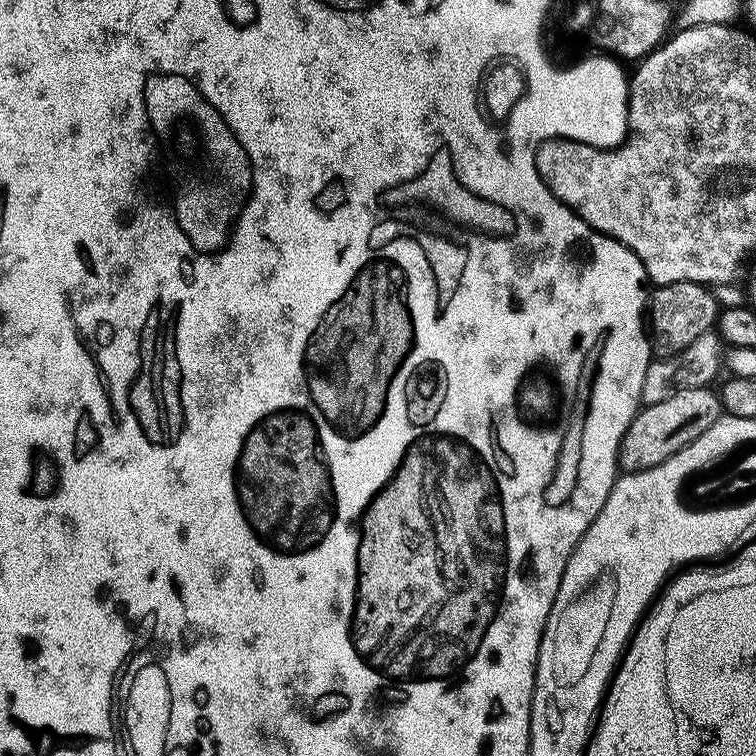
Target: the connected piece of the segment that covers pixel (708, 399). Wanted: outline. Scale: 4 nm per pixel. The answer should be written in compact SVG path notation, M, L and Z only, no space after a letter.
M711 387L678 390L678 394L673 394L662 402L643 405L630 422L626 434L622 434L619 471L641 472L666 462L666 458L690 446L694 438L706 434L706 430L710 430L710 426L714 426L714 422L718 422L721 415L720 397Z

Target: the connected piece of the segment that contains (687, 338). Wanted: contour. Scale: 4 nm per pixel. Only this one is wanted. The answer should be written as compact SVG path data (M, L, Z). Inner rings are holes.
M674 282L653 287L646 304L646 320L650 325L650 343L653 353L657 357L662 357L673 356L686 350L686 346L694 342L694 338L715 329L716 318L721 311L720 304L716 301L715 291L707 284Z

